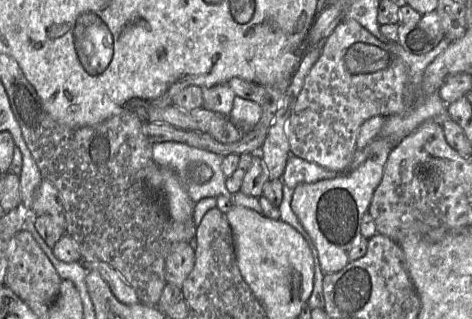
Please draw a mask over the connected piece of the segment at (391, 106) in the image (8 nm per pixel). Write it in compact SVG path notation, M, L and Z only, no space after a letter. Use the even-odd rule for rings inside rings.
M343 19L322 43L320 57L307 74L286 123L290 153L331 171L347 171L354 159L361 125L375 116L386 117L406 112L404 90L408 81L408 67L390 49L389 43L378 40L357 21Z

